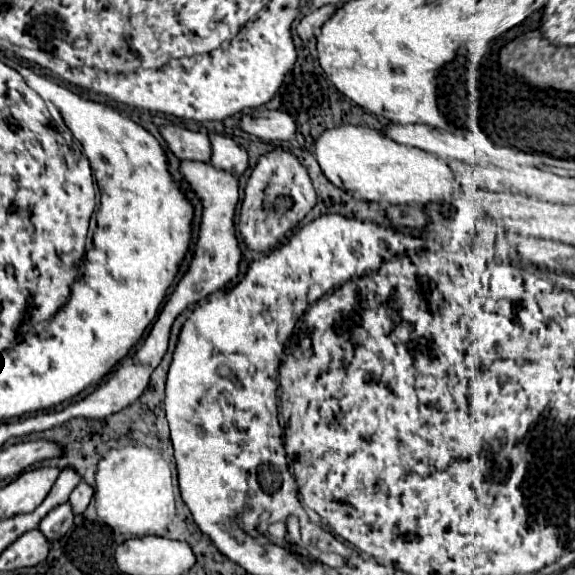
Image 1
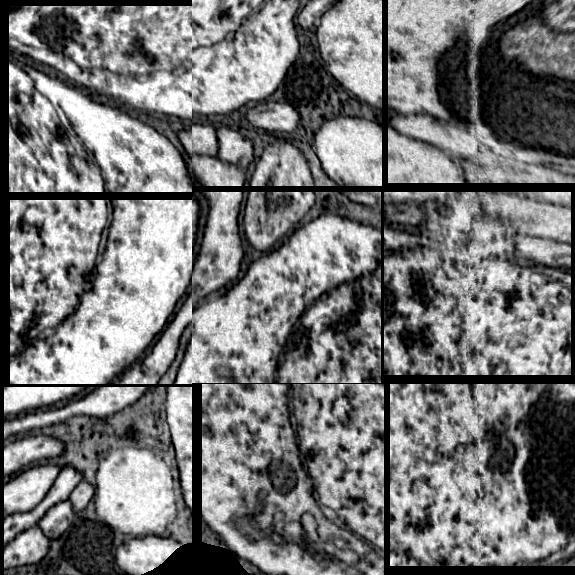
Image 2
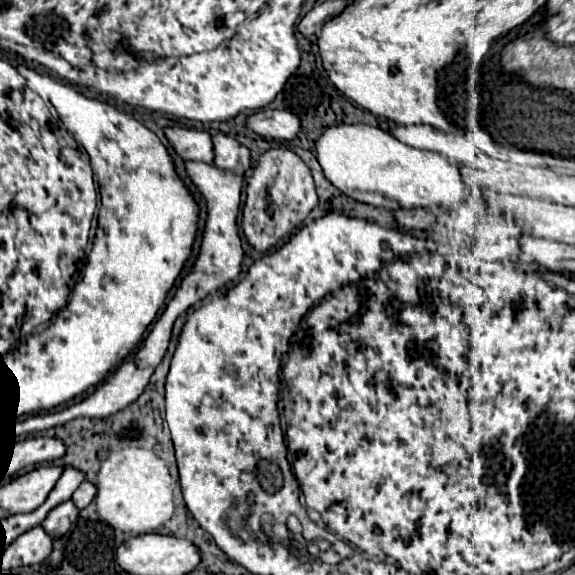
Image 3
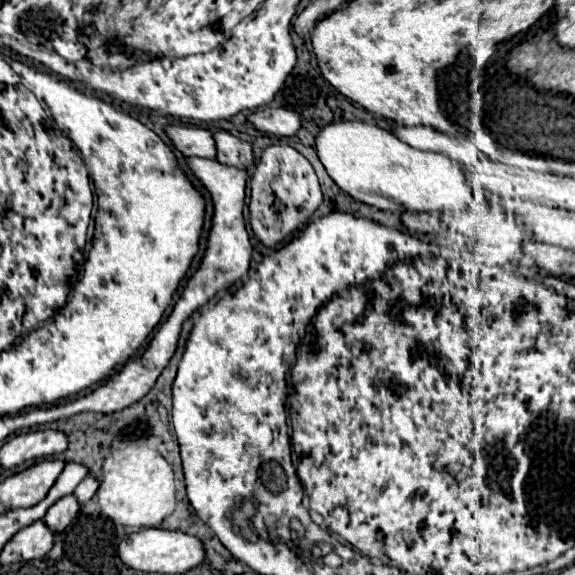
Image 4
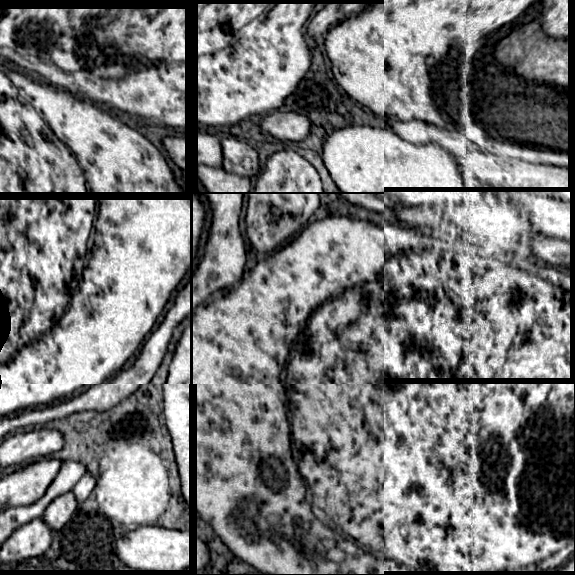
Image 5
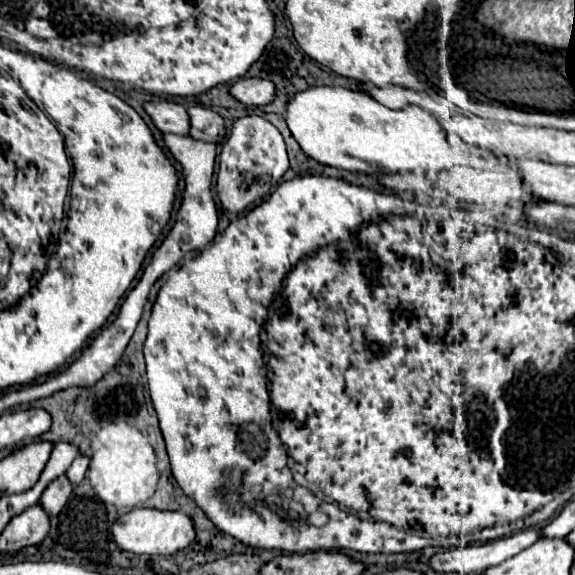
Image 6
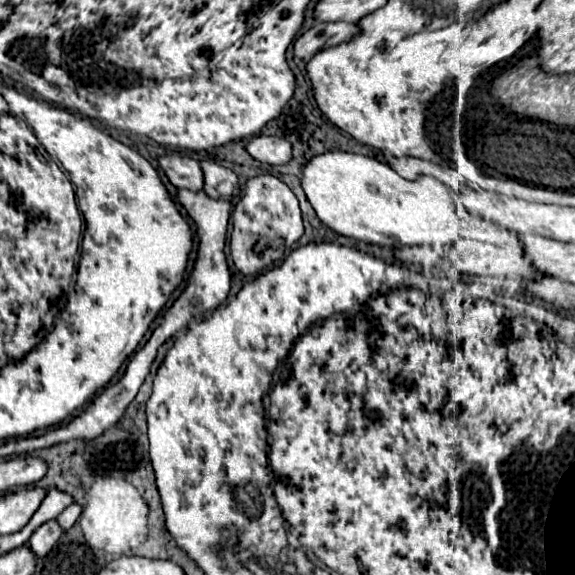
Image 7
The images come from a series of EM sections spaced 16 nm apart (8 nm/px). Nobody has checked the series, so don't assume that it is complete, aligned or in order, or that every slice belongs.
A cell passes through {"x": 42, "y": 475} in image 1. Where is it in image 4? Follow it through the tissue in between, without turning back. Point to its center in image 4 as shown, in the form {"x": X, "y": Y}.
{"x": 27, "y": 488}

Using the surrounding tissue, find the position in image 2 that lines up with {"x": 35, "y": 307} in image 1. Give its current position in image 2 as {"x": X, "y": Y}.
{"x": 43, "y": 314}

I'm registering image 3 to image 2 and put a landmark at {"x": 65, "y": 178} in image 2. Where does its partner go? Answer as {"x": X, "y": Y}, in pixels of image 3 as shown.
{"x": 55, "y": 166}

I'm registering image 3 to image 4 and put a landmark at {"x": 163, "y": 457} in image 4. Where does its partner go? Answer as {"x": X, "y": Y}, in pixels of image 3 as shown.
{"x": 159, "y": 459}

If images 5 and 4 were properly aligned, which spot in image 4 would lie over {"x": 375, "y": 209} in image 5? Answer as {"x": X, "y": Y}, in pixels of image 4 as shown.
{"x": 379, "y": 208}

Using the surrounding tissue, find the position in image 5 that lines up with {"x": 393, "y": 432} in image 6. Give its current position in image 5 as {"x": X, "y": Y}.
{"x": 407, "y": 468}

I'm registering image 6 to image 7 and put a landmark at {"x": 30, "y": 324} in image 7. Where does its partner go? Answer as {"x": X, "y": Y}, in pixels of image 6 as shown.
{"x": 23, "y": 270}

